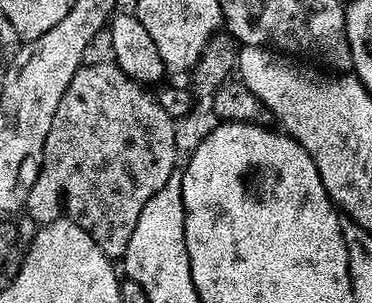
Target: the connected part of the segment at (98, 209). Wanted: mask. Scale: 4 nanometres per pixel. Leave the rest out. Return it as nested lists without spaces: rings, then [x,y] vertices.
[[[89,63],[78,70],[74,82],[70,82],[70,90],[66,90],[66,98],[62,98],[62,104],[58,107],[58,114],[50,132],[49,142],[45,147],[44,168],[41,170],[37,185],[34,186],[33,194],[30,196],[27,211],[32,212],[33,218],[40,226],[52,224],[56,220],[65,218],[74,221],[75,224],[81,224],[95,238],[101,250],[108,255],[109,260],[120,262],[128,252],[130,238],[134,238],[134,230],[138,230],[138,222],[142,218],[142,210],[146,210],[146,202],[150,202],[150,198],[154,198],[154,194],[158,194],[158,190],[162,190],[170,182],[170,178],[177,175],[176,128],[178,128],[178,124],[172,119],[171,114],[162,107],[159,99],[148,93],[151,91],[145,85],[130,79],[115,63],[91,64]]]

